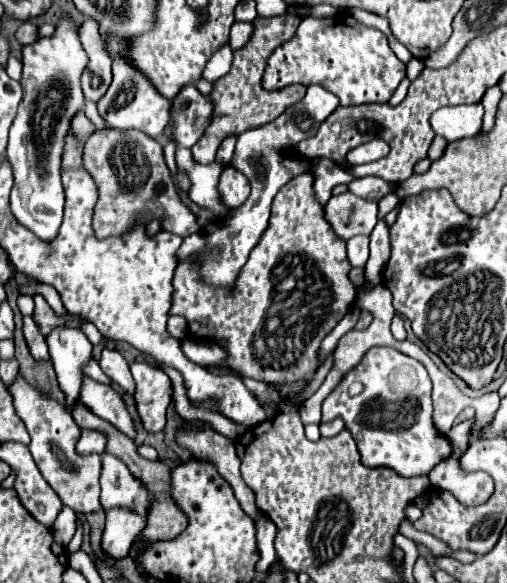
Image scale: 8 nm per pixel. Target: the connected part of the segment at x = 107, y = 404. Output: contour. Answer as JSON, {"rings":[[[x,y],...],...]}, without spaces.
{"rings":[[[84,376],[82,390],[80,390],[80,402],[92,408],[96,416],[108,420],[110,424],[114,424],[118,430],[122,430],[130,438],[136,436],[130,414],[124,408],[124,400],[110,384],[102,384],[90,376]]]}

